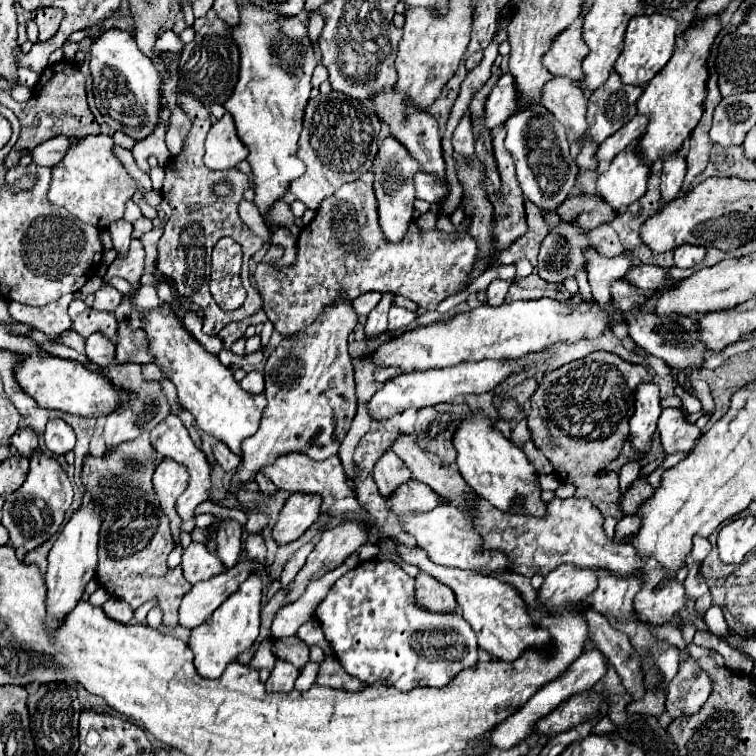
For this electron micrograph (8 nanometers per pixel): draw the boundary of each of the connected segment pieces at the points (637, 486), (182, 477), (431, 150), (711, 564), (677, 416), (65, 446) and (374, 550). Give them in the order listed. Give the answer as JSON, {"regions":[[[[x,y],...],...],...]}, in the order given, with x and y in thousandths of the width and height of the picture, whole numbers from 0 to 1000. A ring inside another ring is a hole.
{"regions":[[[[852,630],[844,632],[844,635],[831,646],[831,651],[823,656],[820,669],[823,669],[825,680],[844,680],[844,672],[847,672],[862,653],[865,653],[865,646],[857,640],[857,635],[854,635]]],[[[214,606],[206,616],[201,638],[204,638],[206,656],[214,667],[214,675],[225,685],[225,700],[230,720],[234,722],[238,718],[239,688],[235,688],[235,680],[233,680],[233,659],[249,643],[249,624],[241,614],[225,606]]],[[[521,116],[516,122],[503,122],[503,127],[495,127],[495,146],[497,146],[500,156],[516,169],[516,177],[526,188],[532,188],[542,198],[542,204],[556,214],[556,222],[561,228],[585,233],[585,238],[587,238],[582,172],[579,172],[579,161],[574,159],[574,153],[569,153],[566,148],[542,148],[542,143],[537,143],[537,132],[532,132],[532,127],[526,127],[526,122],[521,122]]],[[[958,689],[939,706],[937,714],[942,721],[942,730],[939,730],[939,733],[931,738],[931,743],[926,746],[926,759],[929,759],[929,765],[934,767],[934,772],[937,772],[939,783],[942,783],[942,791],[944,791],[944,788],[958,788],[958,786],[960,786],[960,778],[958,778],[960,765],[963,765],[966,757],[971,754],[971,749],[955,746],[955,741],[950,741],[950,725],[948,720],[944,720],[954,698],[962,692],[963,689]]],[[[892,540],[876,542],[876,550],[870,556],[870,571],[878,587],[878,601],[913,598],[918,587],[926,582],[926,577],[931,574],[918,561],[910,561],[905,548]]],[[[66,556],[58,571],[58,585],[69,601],[85,603],[98,593],[101,577],[98,577],[98,569],[85,556]]],[[[484,717],[484,720],[476,725],[476,743],[495,741],[495,738],[500,738],[500,733],[503,733],[503,725],[500,725],[495,717]]]]}

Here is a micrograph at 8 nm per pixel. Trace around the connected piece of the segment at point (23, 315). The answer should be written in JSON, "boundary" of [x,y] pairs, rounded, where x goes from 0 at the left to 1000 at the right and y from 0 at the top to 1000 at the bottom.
{"boundary":[[[95,389],[82,392],[71,402],[61,402],[56,407],[32,405],[24,399],[13,399],[13,418],[24,429],[34,429],[45,437],[58,439],[66,450],[77,450],[82,439],[95,434],[95,423],[90,418],[90,402],[98,397]]]}

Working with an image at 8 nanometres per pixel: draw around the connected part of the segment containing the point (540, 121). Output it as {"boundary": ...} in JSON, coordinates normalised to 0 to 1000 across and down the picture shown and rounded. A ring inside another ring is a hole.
{"boundary":[[[704,138],[690,148],[675,153],[669,161],[669,196],[675,198],[683,217],[683,235],[696,265],[709,270],[714,278],[735,278],[759,249],[765,220],[751,201],[749,172],[730,148],[717,143],[717,138]]]}

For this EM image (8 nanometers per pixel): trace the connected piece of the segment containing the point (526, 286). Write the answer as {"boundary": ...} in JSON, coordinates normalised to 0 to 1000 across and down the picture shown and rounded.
{"boundary":[[[698,365],[690,370],[680,370],[672,381],[669,399],[680,397],[712,397],[712,394],[733,394],[733,397],[754,397],[754,389],[746,378],[741,378],[741,386],[733,386],[730,376],[717,373],[712,365]]]}

